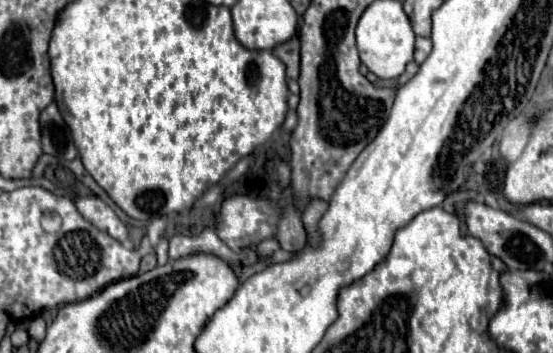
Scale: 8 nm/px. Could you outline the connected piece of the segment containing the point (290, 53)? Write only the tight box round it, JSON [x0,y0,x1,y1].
[273,37,299,79]

